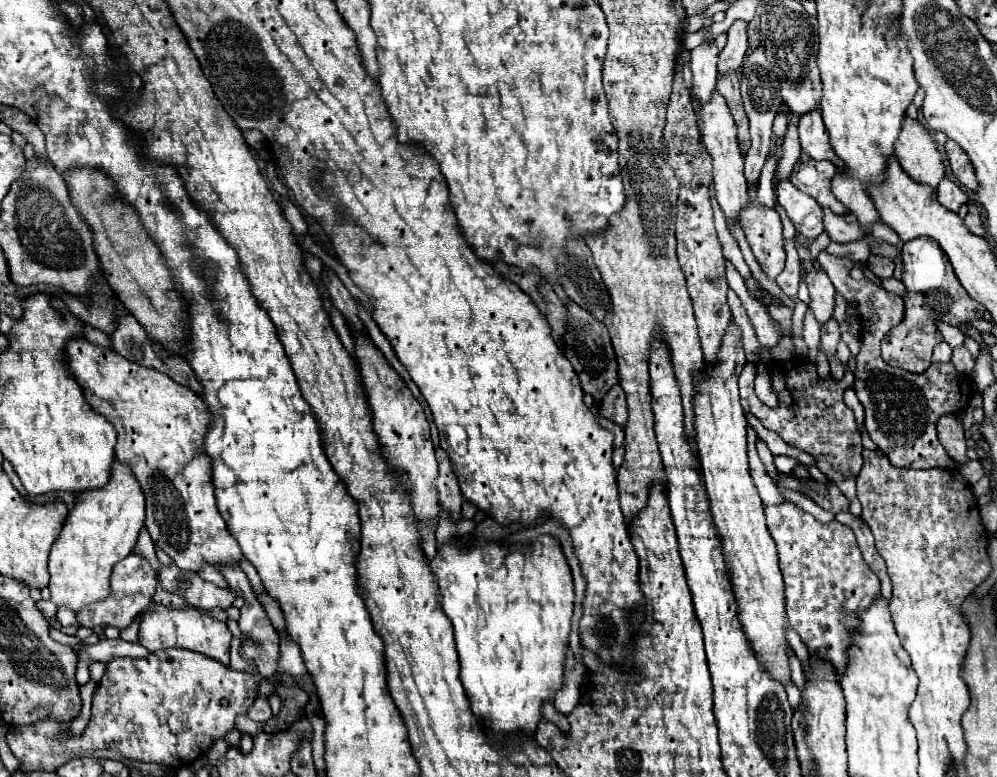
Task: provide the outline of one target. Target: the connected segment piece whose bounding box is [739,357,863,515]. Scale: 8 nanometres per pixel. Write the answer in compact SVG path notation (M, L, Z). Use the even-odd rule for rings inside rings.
M805 357L791 359L781 365L773 365L773 387L779 395L779 407L771 409L761 399L757 399L753 391L755 379L755 363L745 363L739 377L741 405L745 411L753 413L769 431L781 435L789 445L795 445L817 459L817 467L841 489L841 493L849 499L849 511L853 515L861 515L861 503L855 495L855 477L863 467L863 445L861 433L855 425L853 411L843 403L843 393L847 387L853 387L853 375L847 371L841 381L819 379L815 365L807 363Z

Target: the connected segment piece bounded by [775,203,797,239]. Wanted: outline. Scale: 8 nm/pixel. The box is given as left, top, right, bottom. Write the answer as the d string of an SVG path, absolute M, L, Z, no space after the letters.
M776 203L775 207L776 207L776 211L780 215L781 222L783 225L783 237L784 237L784 239L794 239L797 232L796 232L796 229L795 229L793 223L788 218L785 210L783 209L783 207L781 207L781 205Z

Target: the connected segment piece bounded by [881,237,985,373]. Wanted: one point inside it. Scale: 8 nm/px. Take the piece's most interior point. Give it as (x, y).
(932, 293)

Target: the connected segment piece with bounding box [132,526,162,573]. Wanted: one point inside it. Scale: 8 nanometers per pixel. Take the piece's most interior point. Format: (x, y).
(145, 547)

